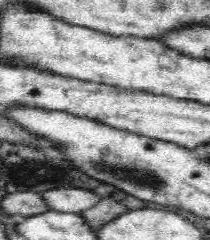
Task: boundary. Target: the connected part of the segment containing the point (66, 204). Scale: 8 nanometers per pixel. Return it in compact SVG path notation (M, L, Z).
M59 189L45 193L47 203L61 213L77 213L95 207L101 201L101 195L95 195L84 189Z

